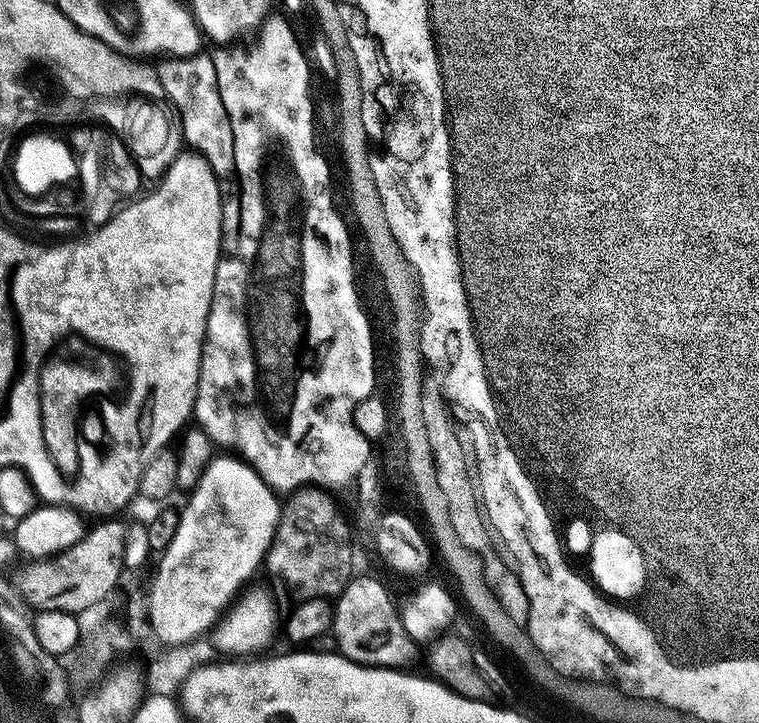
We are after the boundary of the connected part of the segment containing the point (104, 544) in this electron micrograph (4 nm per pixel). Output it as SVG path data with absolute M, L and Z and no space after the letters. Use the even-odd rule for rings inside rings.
M106 518L99 521L98 526L92 527L72 547L68 547L56 557L43 562L29 564L20 574L18 589L29 607L36 610L66 612L76 616L97 602L100 597L107 594L115 584L121 581L124 572L124 554L127 525L121 523L118 518Z

